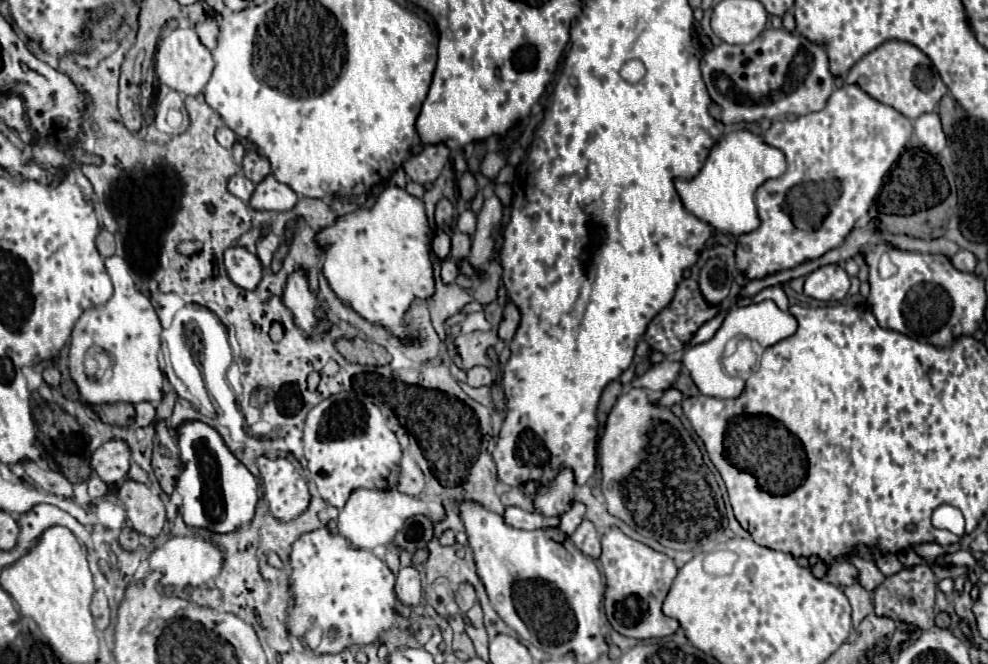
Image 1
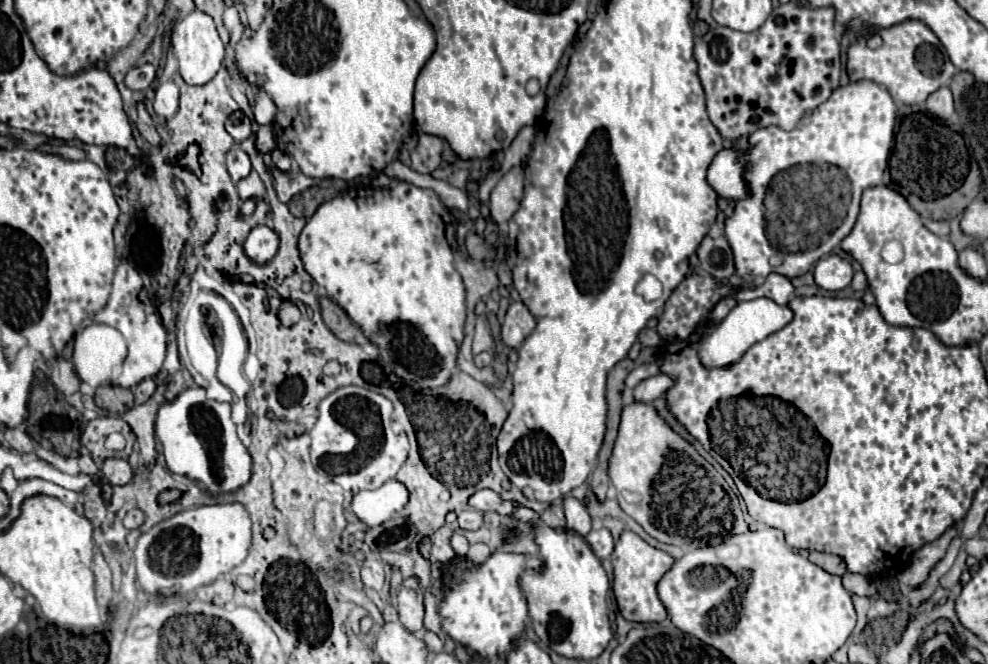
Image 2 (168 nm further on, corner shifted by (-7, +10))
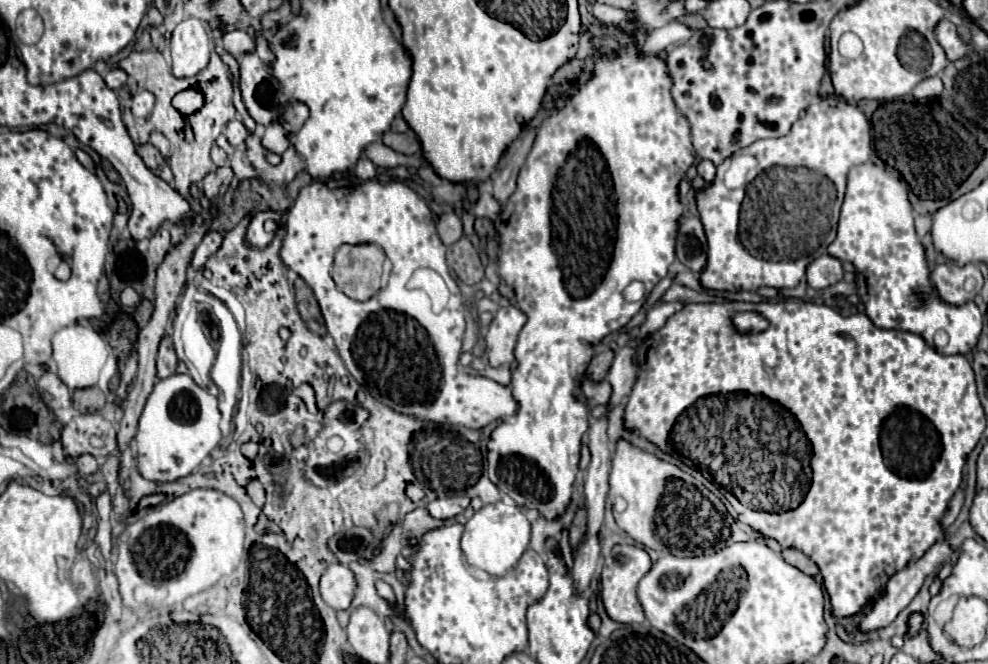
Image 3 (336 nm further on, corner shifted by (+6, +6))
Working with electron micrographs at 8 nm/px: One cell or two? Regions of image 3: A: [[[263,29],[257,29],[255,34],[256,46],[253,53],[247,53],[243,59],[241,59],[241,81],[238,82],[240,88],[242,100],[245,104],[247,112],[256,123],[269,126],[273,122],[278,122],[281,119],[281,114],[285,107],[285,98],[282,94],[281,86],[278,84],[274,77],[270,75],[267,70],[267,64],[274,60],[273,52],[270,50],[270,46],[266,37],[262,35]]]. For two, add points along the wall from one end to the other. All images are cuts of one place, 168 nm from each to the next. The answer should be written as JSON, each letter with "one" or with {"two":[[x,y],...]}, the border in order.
{"A":"one"}

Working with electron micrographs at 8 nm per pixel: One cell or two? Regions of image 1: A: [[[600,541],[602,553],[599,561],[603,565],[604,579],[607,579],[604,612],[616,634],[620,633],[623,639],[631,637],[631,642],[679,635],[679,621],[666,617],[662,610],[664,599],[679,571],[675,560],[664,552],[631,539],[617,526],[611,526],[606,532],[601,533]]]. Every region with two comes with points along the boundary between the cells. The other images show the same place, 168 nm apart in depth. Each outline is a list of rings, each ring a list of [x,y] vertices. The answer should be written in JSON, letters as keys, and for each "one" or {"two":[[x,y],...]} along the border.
{"A":"one"}

